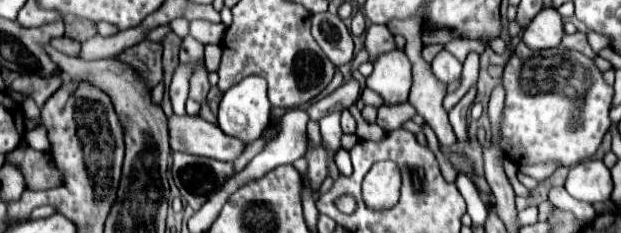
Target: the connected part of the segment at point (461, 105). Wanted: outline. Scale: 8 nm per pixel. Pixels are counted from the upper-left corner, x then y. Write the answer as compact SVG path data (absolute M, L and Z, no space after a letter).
M475 87L449 111L449 121L453 125L453 131L457 135L459 143L467 141L467 111L475 99Z

